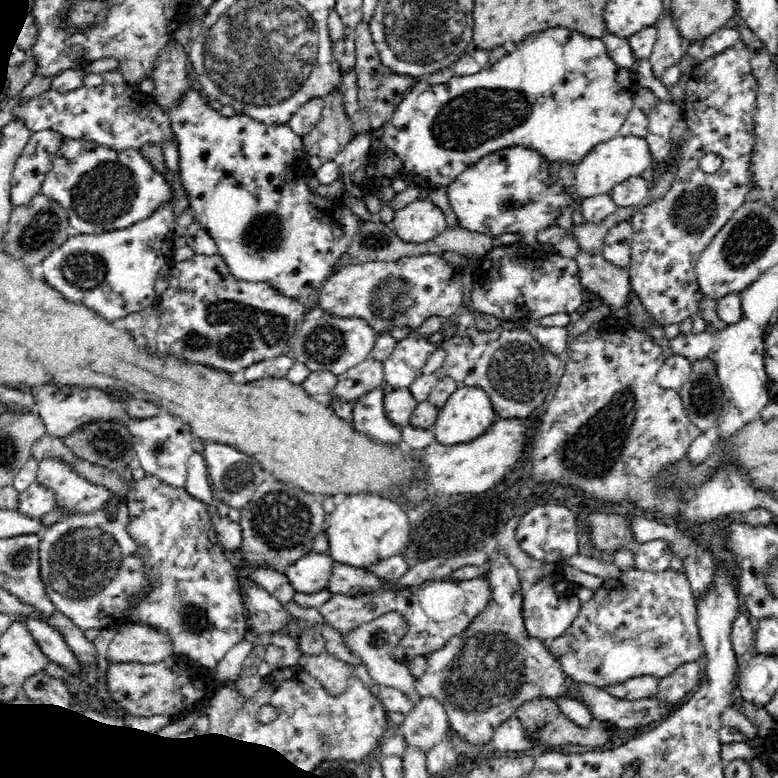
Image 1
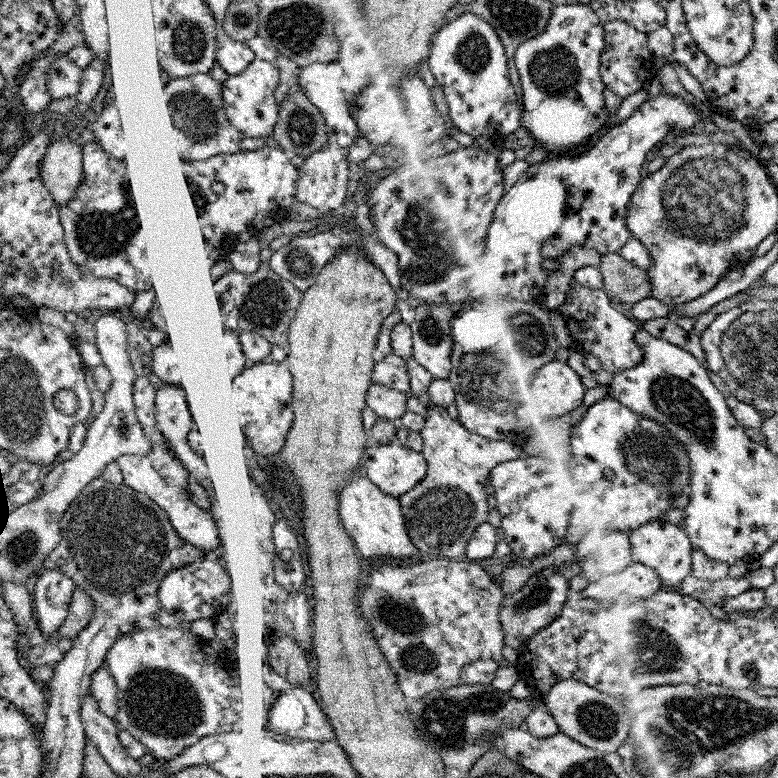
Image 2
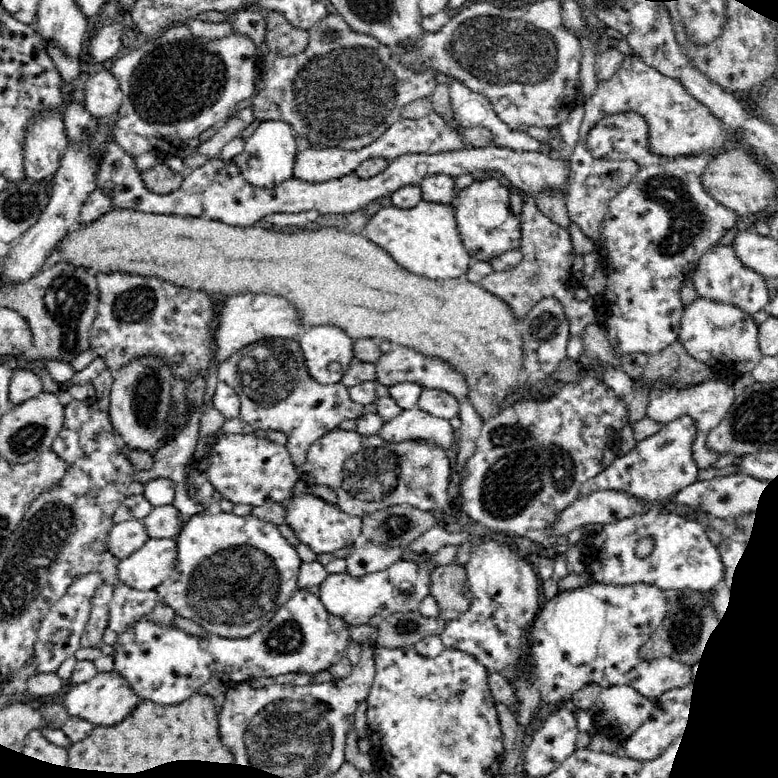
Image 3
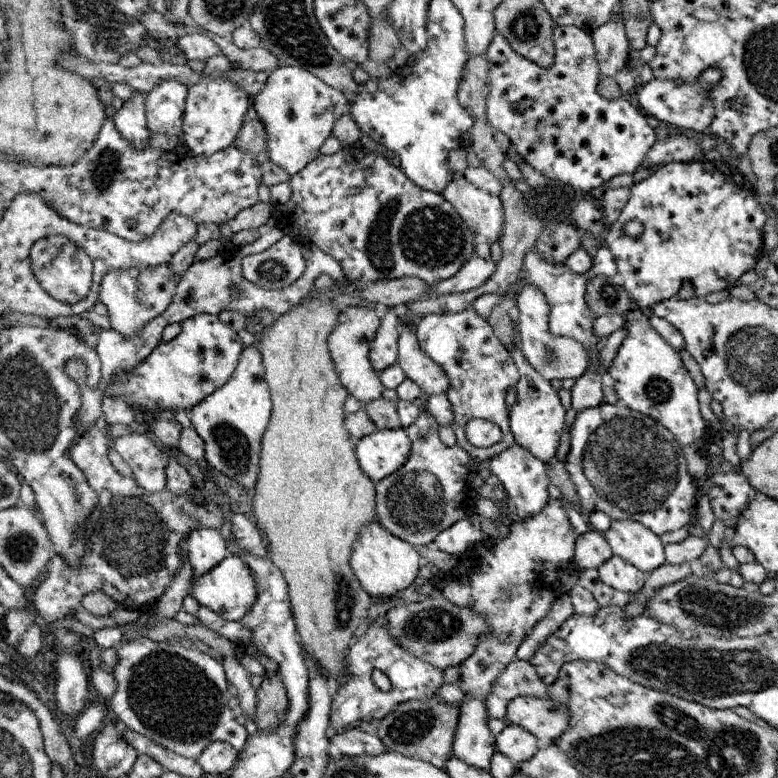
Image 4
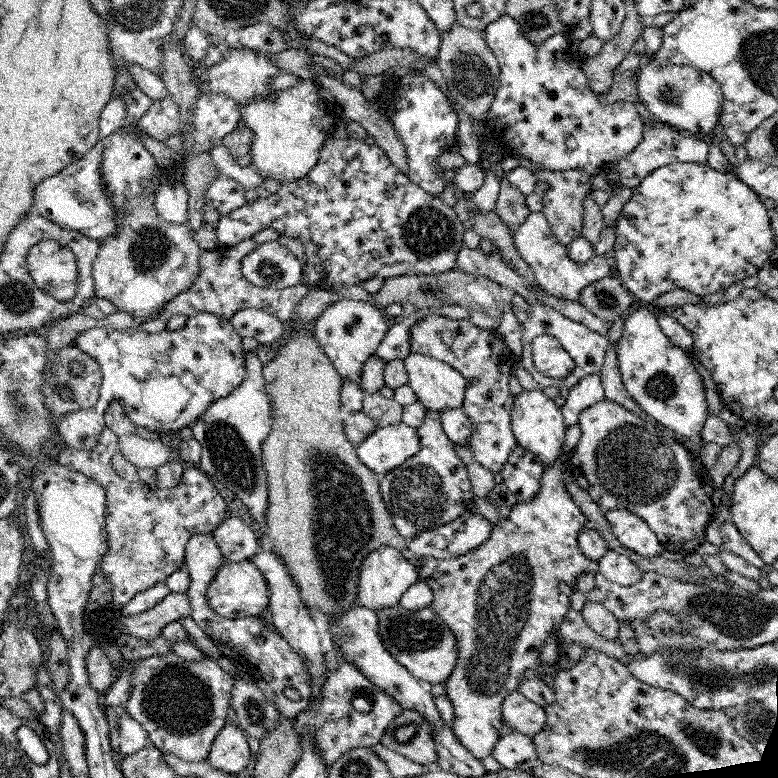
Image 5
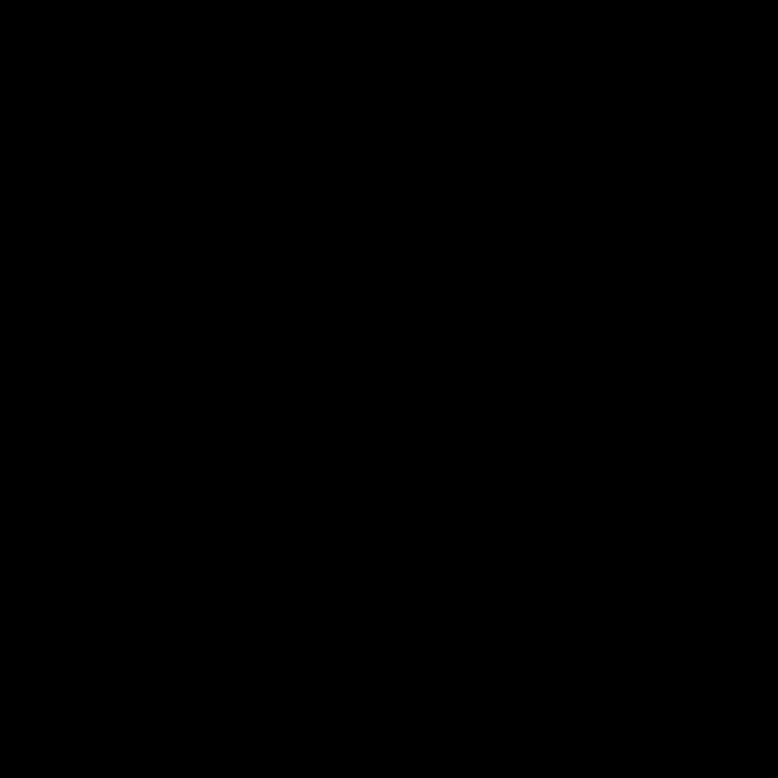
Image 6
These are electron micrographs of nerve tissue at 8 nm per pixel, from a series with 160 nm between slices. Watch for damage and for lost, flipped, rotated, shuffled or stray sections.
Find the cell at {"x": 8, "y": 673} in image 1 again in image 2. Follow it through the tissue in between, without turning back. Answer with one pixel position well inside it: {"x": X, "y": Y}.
{"x": 67, "y": 78}

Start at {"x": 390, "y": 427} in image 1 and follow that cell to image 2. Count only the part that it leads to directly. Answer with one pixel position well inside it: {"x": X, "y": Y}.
{"x": 393, "y": 372}

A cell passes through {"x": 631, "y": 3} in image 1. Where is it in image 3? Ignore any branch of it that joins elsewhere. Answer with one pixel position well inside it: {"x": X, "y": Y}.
{"x": 105, "y": 700}

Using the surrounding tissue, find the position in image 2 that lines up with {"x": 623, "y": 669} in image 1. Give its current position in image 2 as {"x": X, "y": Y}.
{"x": 133, "y": 674}

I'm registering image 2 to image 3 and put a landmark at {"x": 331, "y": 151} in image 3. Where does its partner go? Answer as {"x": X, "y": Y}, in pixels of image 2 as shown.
{"x": 176, "y": 535}

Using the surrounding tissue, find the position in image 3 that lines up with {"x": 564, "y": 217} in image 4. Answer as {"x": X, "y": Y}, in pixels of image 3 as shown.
{"x": 488, "y": 613}

